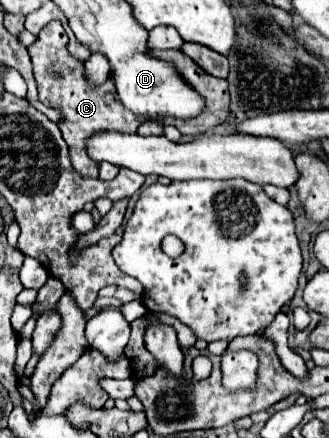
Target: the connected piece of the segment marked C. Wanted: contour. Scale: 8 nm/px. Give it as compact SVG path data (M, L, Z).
M55 19L41 29L41 33L37 35L37 41L29 47L29 57L33 61L33 73L35 73L35 81L39 87L41 103L49 105L53 109L59 109L65 117L59 123L59 129L63 133L65 143L69 145L69 155L71 155L73 167L77 171L81 171L83 175L97 177L99 165L93 163L93 159L89 159L85 155L85 139L89 139L89 135L93 135L93 131L101 131L101 129L135 133L143 121L141 121L141 117L131 113L119 101L115 83L111 77L97 87L85 79L85 65L83 65L83 61L69 55L67 43L69 43L69 37L67 37L61 21Z

